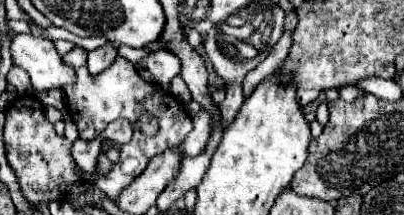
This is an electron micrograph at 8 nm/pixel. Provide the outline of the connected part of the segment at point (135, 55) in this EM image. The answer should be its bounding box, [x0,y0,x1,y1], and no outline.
[117,45,150,70]

